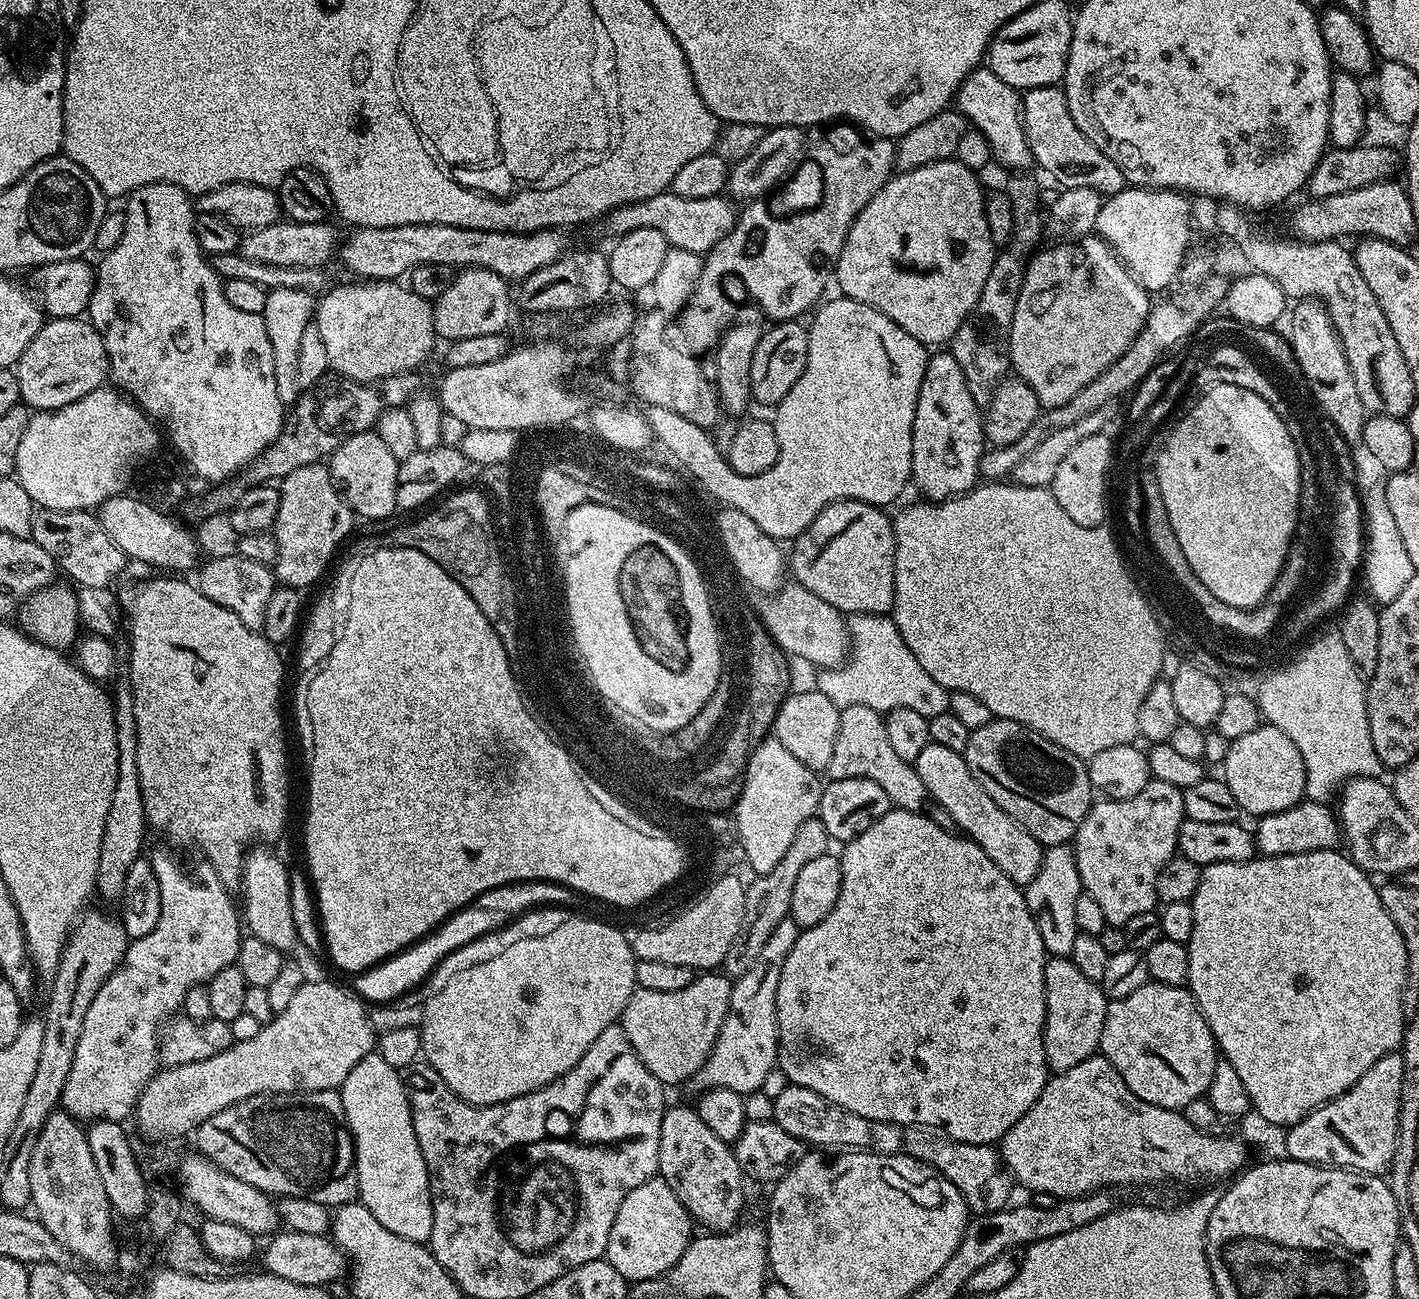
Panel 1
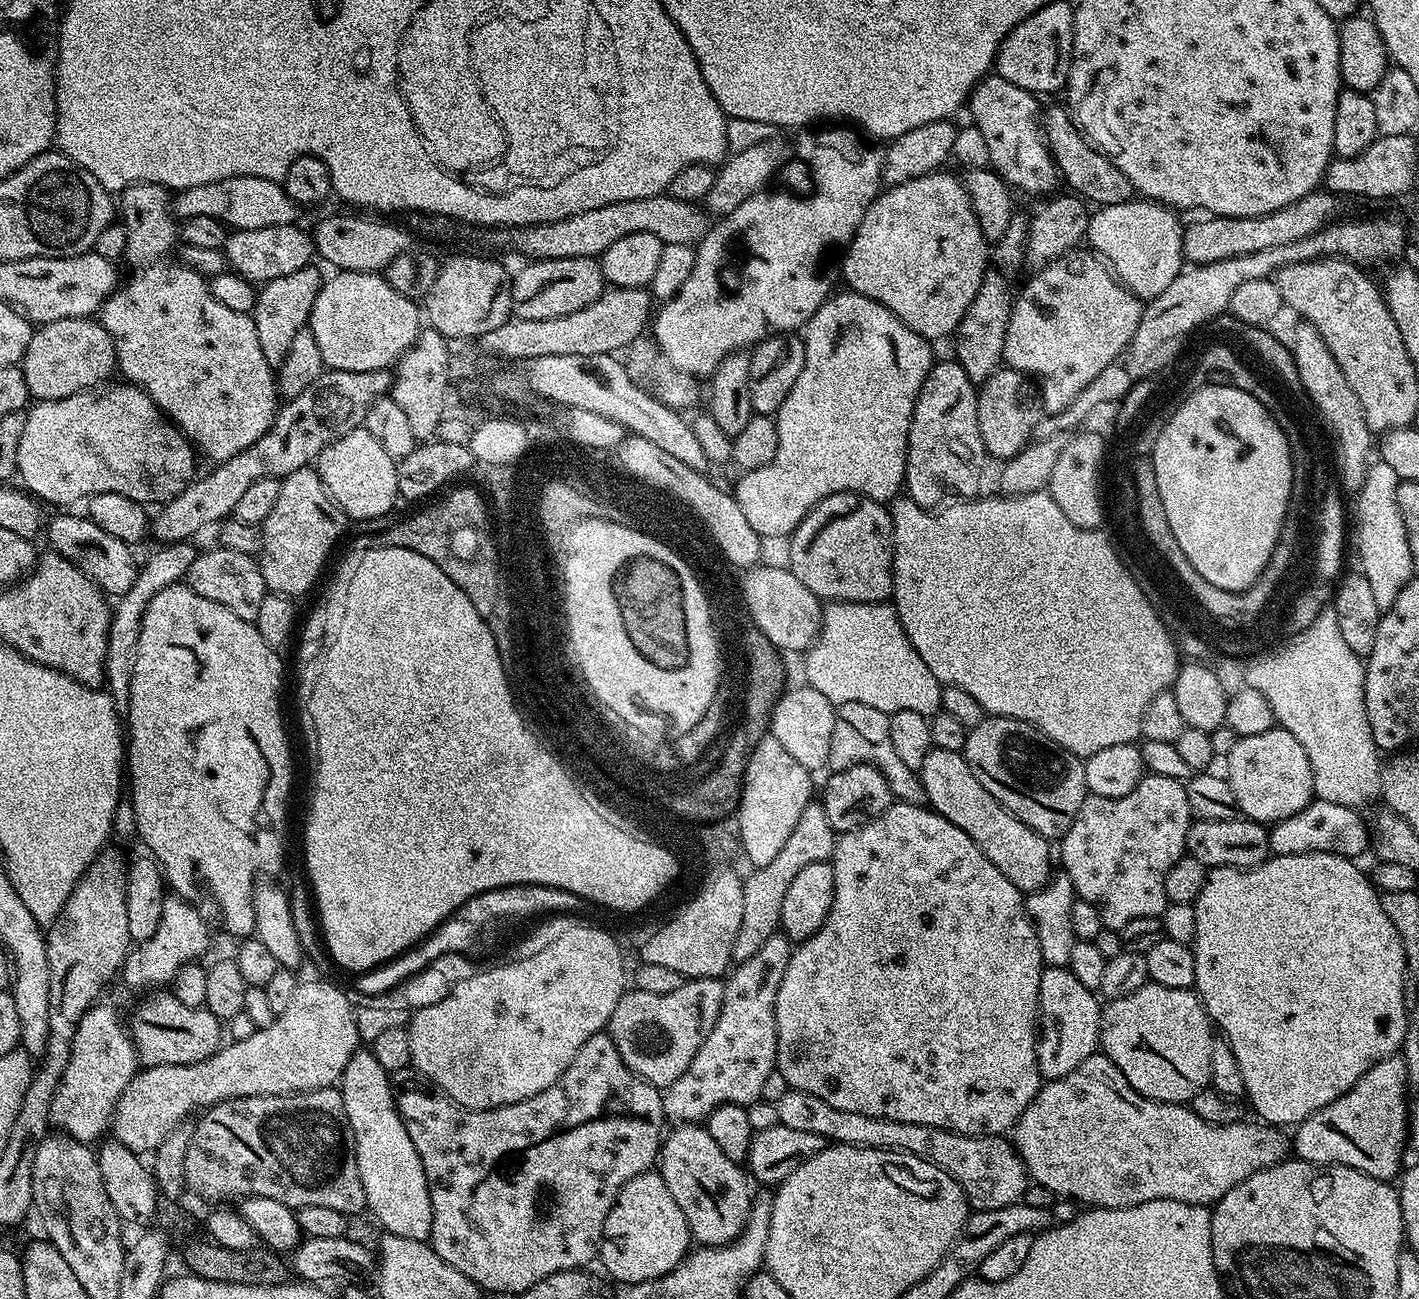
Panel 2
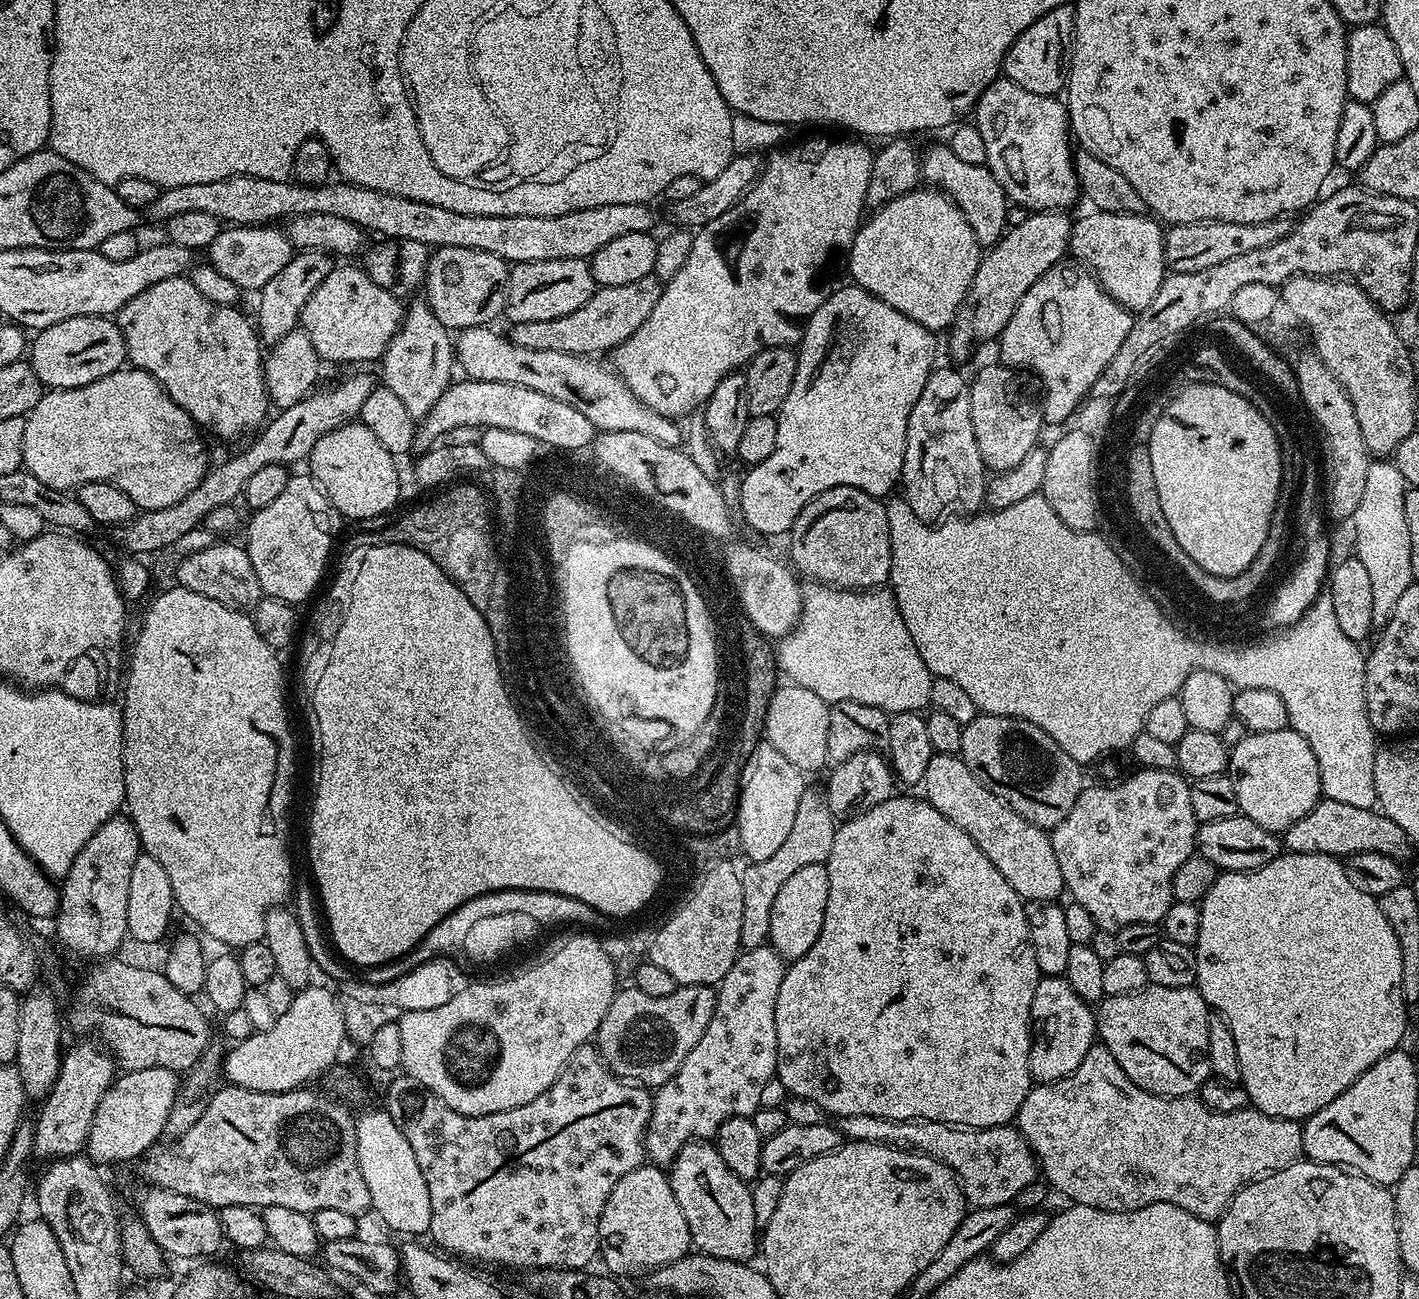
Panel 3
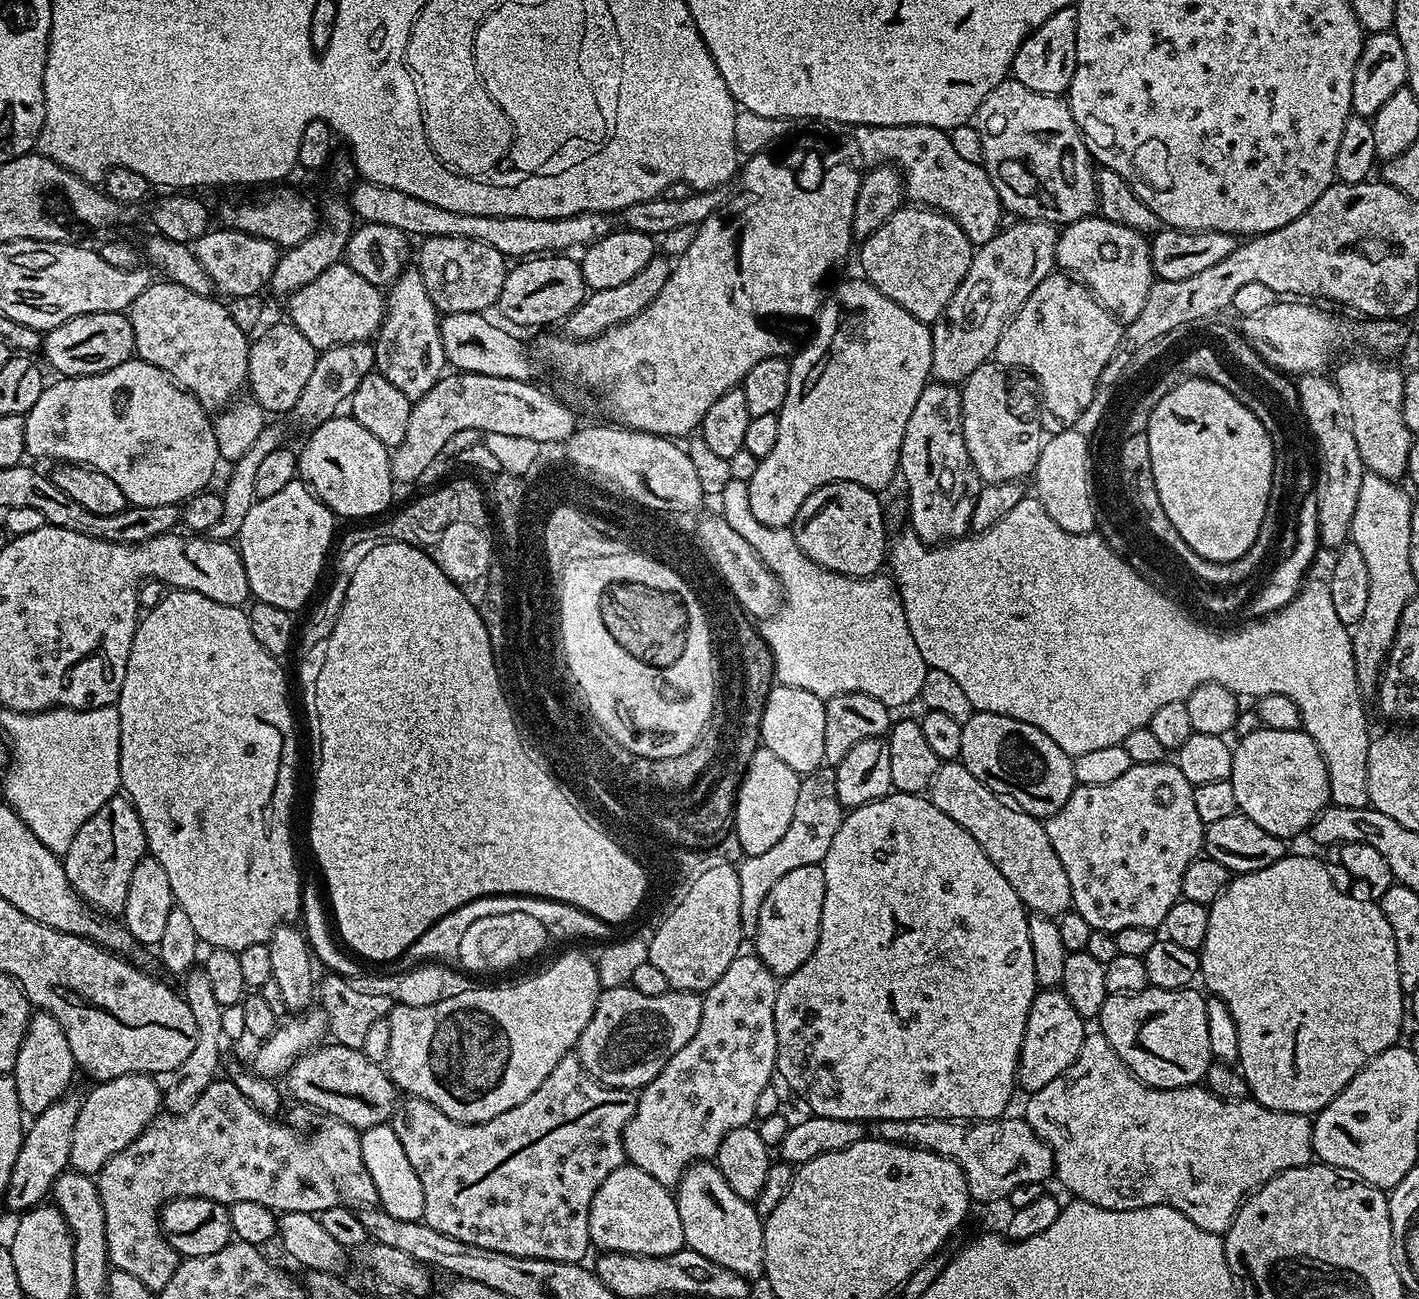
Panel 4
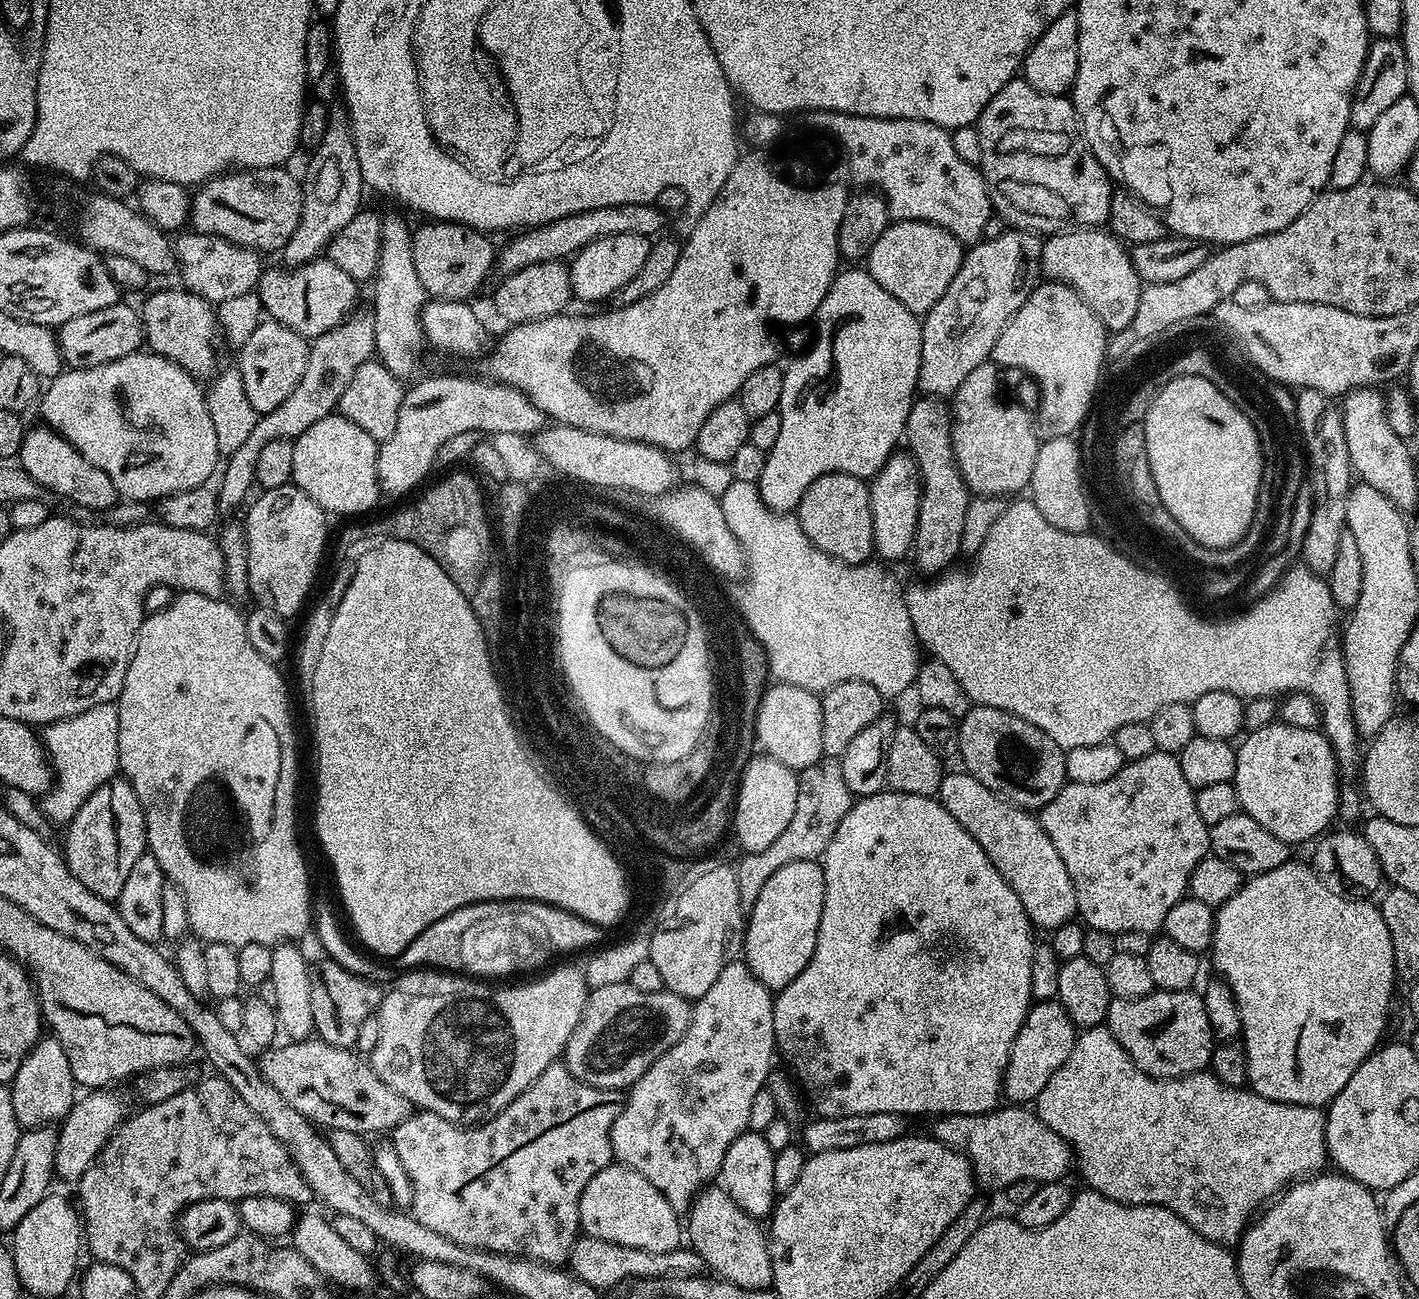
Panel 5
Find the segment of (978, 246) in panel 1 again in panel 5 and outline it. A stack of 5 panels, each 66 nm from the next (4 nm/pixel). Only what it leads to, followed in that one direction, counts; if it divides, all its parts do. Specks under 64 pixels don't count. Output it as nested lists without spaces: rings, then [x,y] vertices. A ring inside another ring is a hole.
[[[898,220],[889,223],[882,238],[874,242],[866,257],[866,270],[874,282],[878,282],[886,294],[894,294],[906,310],[923,314],[932,309],[942,294],[946,294],[946,286],[954,282],[954,274],[958,274],[964,264],[965,251],[962,241],[942,230],[942,226],[921,220]]]

